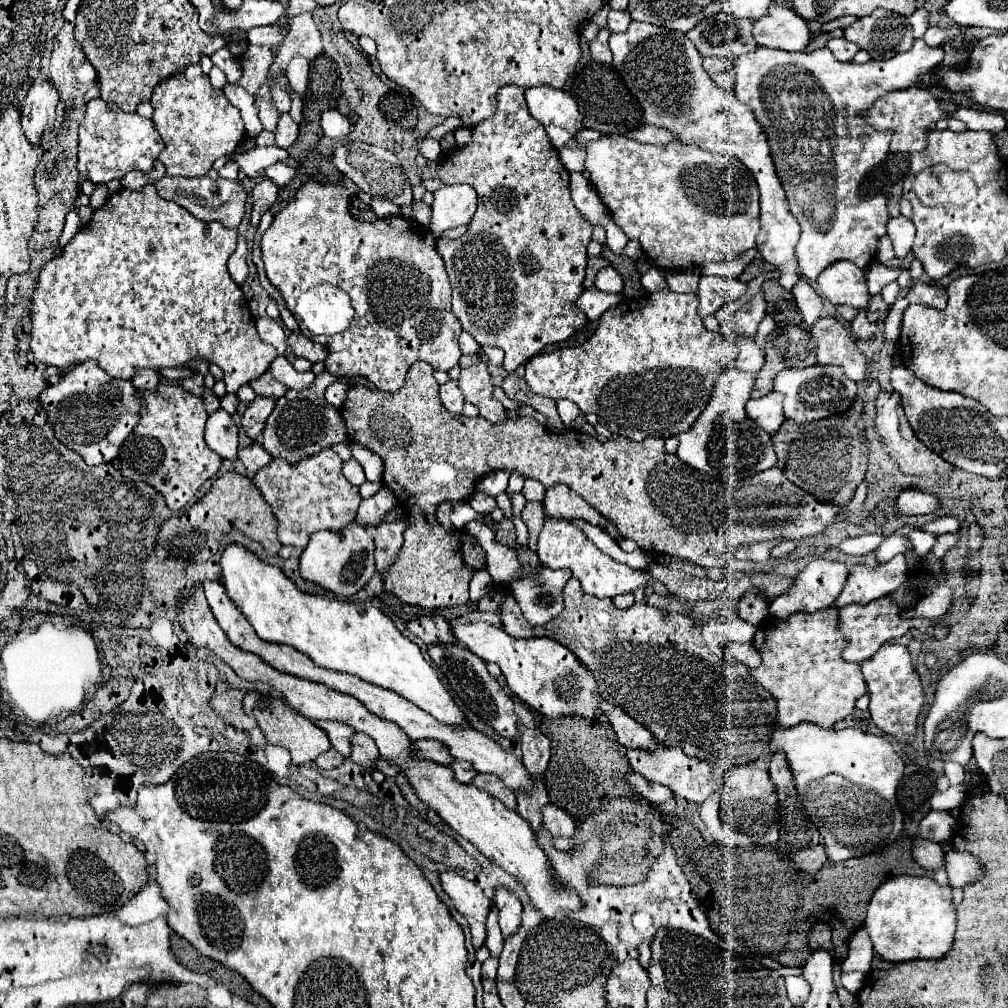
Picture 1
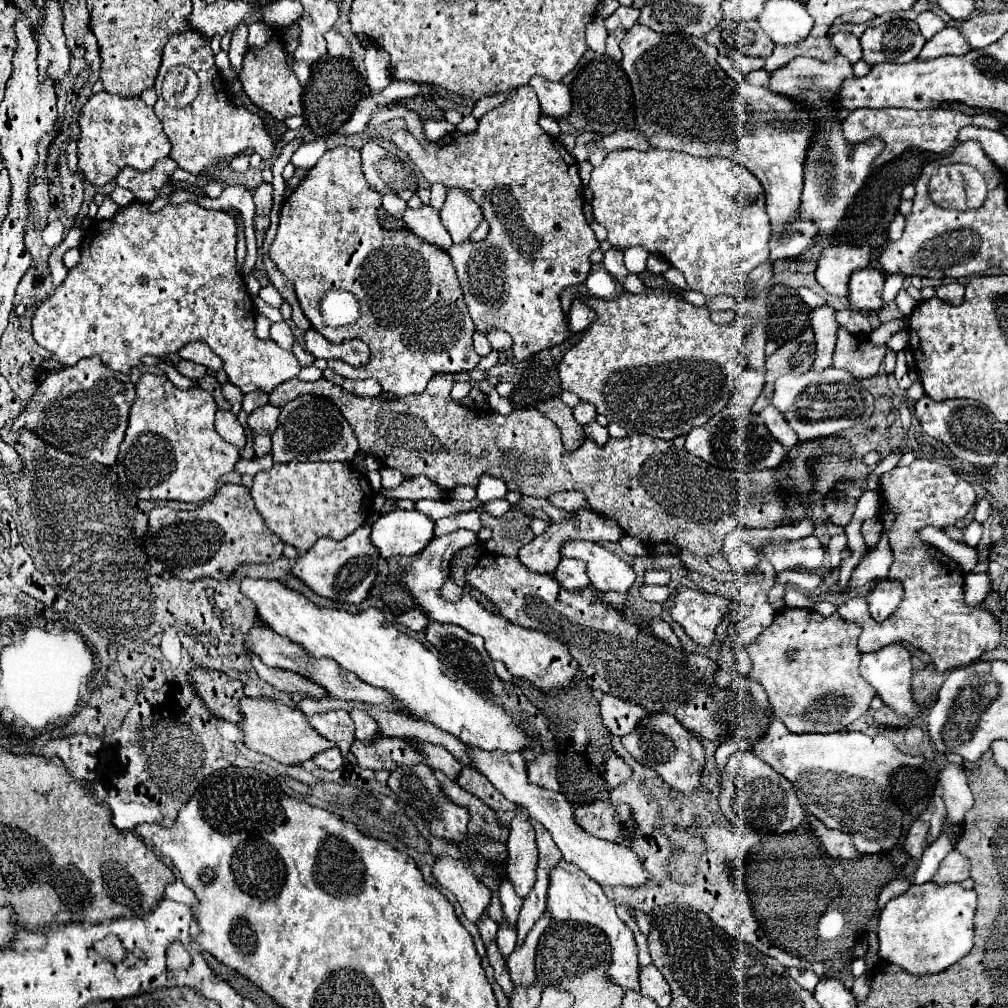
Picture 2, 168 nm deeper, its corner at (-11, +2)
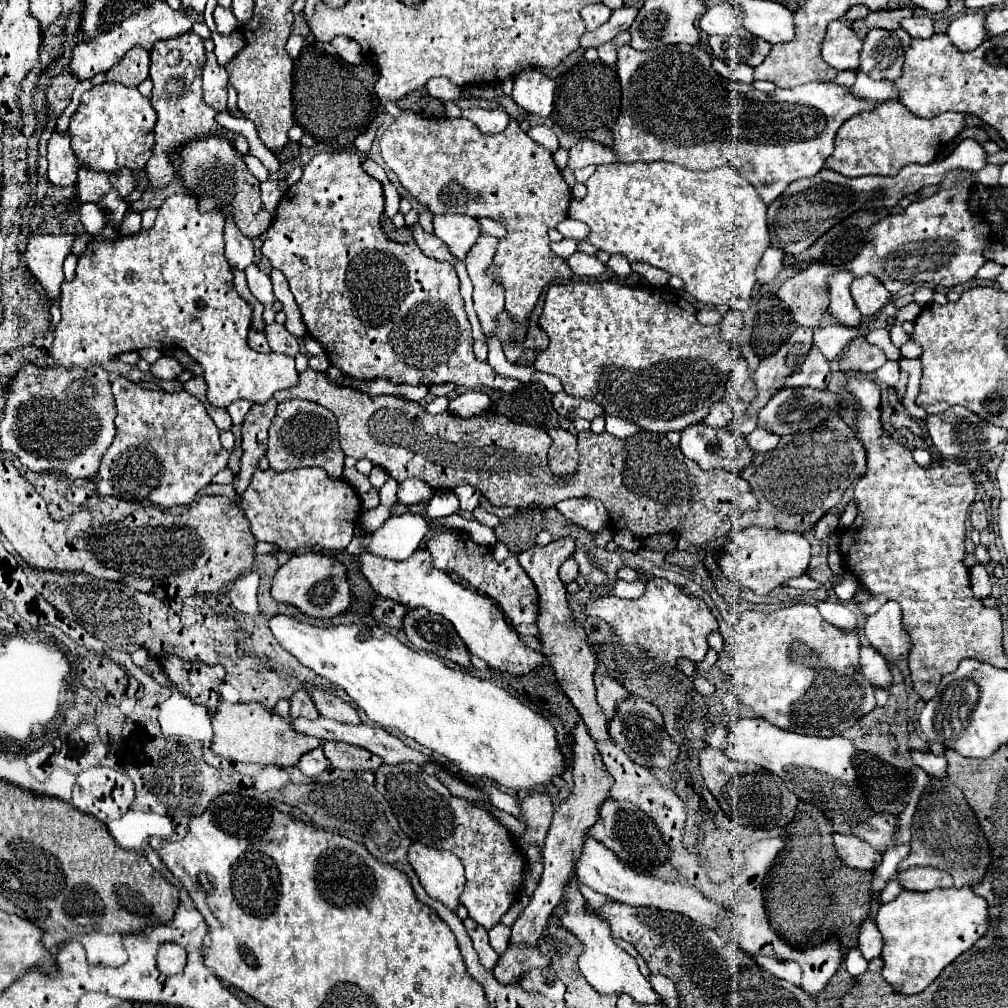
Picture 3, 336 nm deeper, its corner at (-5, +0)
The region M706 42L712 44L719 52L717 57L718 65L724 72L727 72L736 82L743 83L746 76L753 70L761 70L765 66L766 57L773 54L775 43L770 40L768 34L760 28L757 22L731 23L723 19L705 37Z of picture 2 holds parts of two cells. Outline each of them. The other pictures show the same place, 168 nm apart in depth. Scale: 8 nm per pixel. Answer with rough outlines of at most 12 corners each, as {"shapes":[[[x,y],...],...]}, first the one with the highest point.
{"shapes":[[[723,19],[705,37],[724,56],[766,59],[775,43],[757,22]],[[719,54],[718,65],[736,82],[743,83],[753,70],[761,70],[765,59]]]}

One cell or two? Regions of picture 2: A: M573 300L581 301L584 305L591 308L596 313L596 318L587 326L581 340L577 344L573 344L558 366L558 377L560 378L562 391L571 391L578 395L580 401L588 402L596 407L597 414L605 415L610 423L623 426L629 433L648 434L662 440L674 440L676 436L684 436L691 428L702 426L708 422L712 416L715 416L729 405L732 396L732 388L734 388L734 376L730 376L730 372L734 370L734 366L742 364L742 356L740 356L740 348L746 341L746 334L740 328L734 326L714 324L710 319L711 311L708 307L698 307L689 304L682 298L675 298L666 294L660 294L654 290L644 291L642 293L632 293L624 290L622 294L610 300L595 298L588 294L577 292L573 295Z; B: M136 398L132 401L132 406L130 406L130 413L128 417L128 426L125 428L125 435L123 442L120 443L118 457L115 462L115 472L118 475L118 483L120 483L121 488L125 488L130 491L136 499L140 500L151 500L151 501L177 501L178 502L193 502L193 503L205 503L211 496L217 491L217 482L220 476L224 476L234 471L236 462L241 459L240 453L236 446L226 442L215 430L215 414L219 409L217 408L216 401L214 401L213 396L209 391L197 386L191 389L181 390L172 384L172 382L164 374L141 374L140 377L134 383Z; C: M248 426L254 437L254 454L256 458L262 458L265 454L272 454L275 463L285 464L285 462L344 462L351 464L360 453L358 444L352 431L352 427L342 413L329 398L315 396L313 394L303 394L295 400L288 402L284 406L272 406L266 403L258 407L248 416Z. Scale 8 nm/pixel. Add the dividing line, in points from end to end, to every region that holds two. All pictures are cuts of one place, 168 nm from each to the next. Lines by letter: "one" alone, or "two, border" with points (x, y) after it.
A: one
B: one
C: two, border (281, 407), (275, 429), (270, 437), (271, 453)

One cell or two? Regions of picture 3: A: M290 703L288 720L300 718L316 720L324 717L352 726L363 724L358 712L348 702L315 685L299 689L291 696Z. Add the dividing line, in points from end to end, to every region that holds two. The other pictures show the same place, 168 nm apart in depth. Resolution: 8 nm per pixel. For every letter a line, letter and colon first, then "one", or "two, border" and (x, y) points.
A: two, border (306, 688), (317, 712), (321, 716)

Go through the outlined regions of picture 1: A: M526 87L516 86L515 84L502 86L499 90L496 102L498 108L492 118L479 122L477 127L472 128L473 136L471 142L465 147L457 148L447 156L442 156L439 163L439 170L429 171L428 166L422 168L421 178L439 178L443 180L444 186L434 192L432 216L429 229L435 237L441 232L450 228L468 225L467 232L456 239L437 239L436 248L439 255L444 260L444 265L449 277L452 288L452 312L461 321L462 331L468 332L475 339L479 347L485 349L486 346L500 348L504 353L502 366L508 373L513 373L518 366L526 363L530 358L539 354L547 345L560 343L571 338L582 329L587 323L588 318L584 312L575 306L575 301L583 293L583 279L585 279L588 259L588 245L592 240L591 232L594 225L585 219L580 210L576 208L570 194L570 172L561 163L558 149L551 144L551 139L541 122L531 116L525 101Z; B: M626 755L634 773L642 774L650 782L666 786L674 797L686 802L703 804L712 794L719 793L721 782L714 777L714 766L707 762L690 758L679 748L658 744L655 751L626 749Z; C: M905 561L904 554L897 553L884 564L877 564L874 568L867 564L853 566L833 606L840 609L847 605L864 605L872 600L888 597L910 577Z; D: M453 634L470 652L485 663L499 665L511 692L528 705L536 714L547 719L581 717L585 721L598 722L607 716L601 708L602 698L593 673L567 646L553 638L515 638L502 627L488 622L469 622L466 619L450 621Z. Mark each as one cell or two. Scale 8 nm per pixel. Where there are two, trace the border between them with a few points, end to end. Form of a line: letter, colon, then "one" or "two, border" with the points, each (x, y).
A: two, border (444, 185), (467, 183), (474, 190), (477, 197), (477, 205), (467, 222), (468, 224)
B: one
C: one
D: one

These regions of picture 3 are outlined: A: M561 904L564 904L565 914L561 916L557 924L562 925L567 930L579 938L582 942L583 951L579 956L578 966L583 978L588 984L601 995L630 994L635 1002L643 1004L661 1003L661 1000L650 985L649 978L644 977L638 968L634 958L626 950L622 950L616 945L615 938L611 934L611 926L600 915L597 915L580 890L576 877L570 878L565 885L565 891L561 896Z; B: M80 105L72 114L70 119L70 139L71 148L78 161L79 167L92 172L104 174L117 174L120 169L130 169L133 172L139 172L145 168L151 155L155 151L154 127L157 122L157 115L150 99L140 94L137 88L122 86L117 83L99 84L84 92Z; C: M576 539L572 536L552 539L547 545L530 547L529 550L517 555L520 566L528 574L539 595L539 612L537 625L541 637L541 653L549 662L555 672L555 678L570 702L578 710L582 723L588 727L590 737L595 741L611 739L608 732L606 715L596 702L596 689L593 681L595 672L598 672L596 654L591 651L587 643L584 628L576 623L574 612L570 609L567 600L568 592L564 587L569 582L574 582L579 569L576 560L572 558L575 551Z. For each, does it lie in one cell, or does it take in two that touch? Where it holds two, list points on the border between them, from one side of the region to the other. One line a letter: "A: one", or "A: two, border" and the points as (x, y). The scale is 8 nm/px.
A: one
B: one
C: two, border (571, 557), (568, 557), (558, 569), (559, 579), (564, 584)

